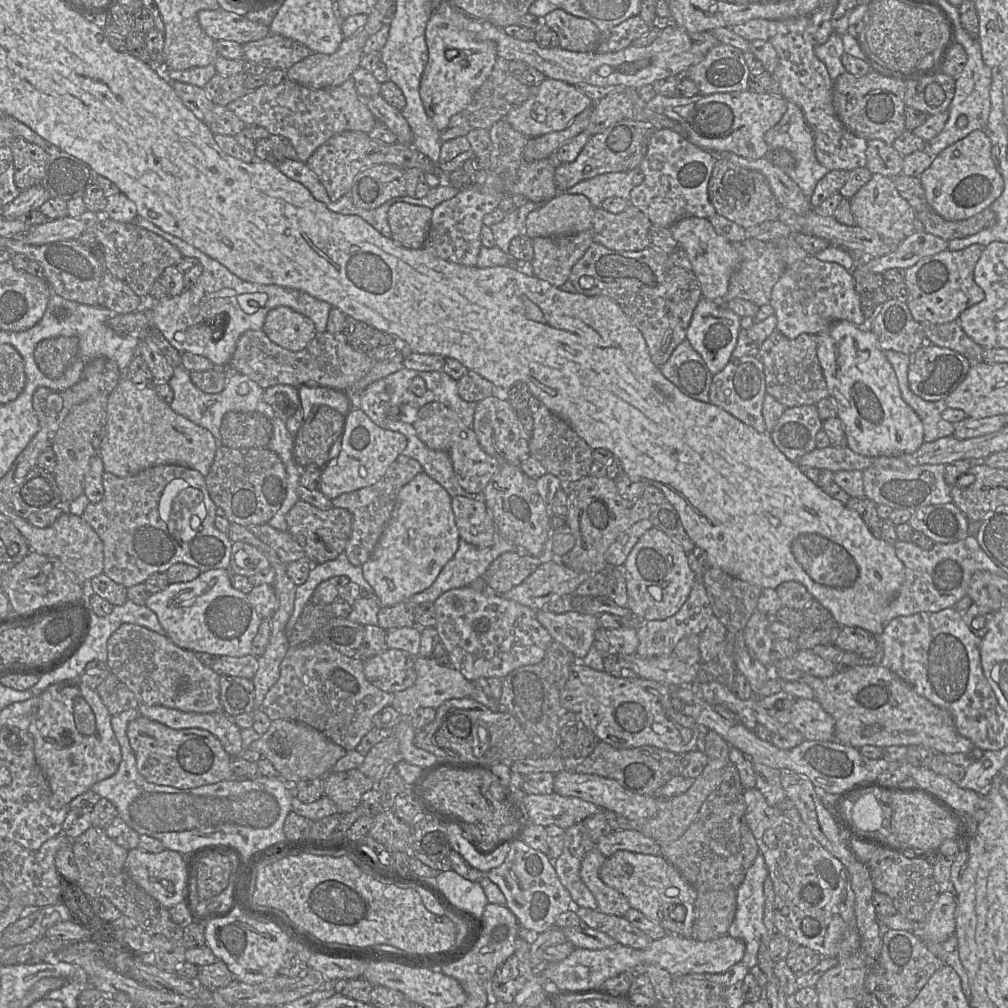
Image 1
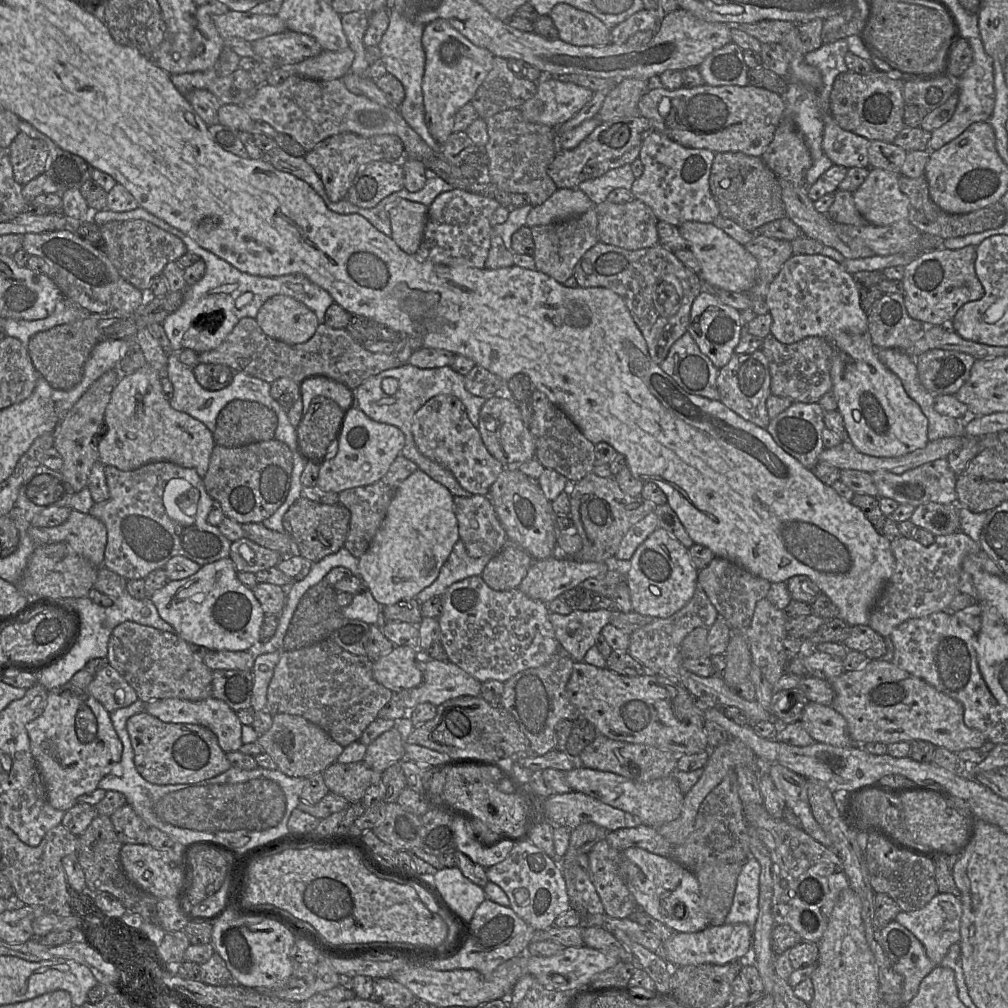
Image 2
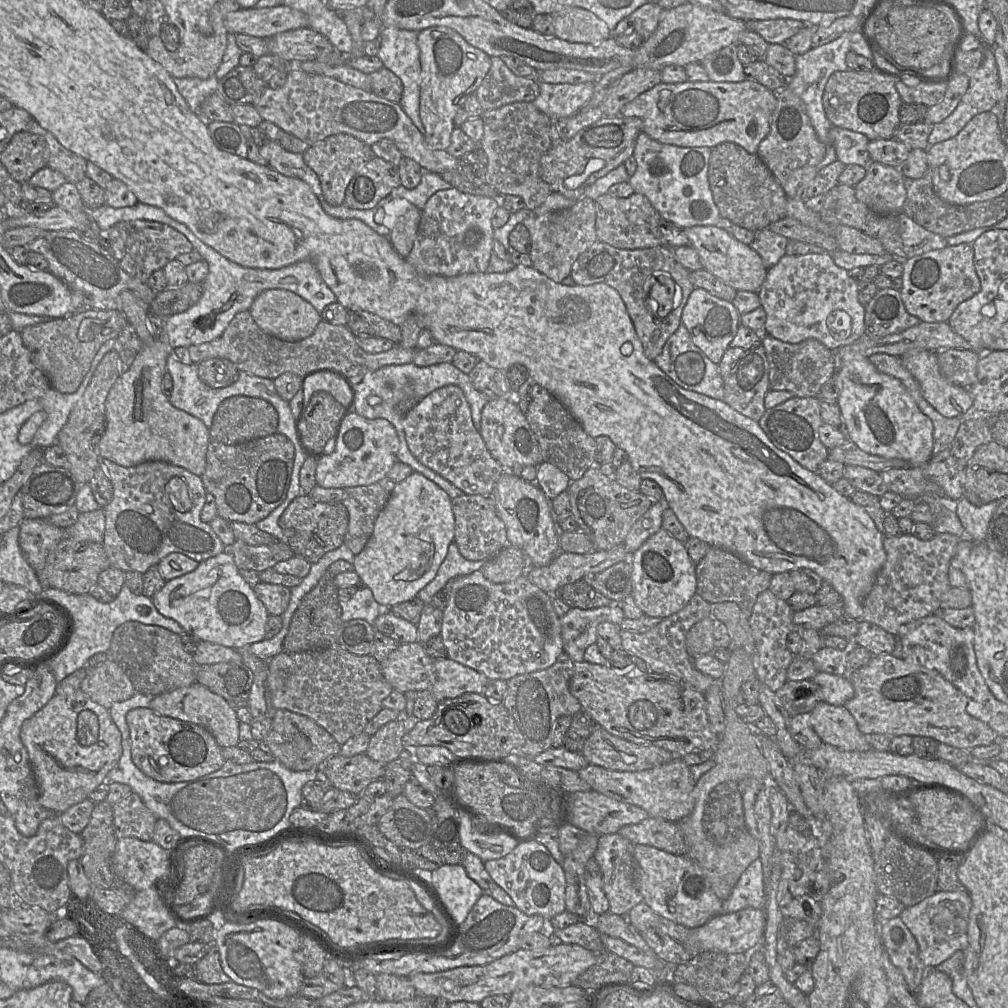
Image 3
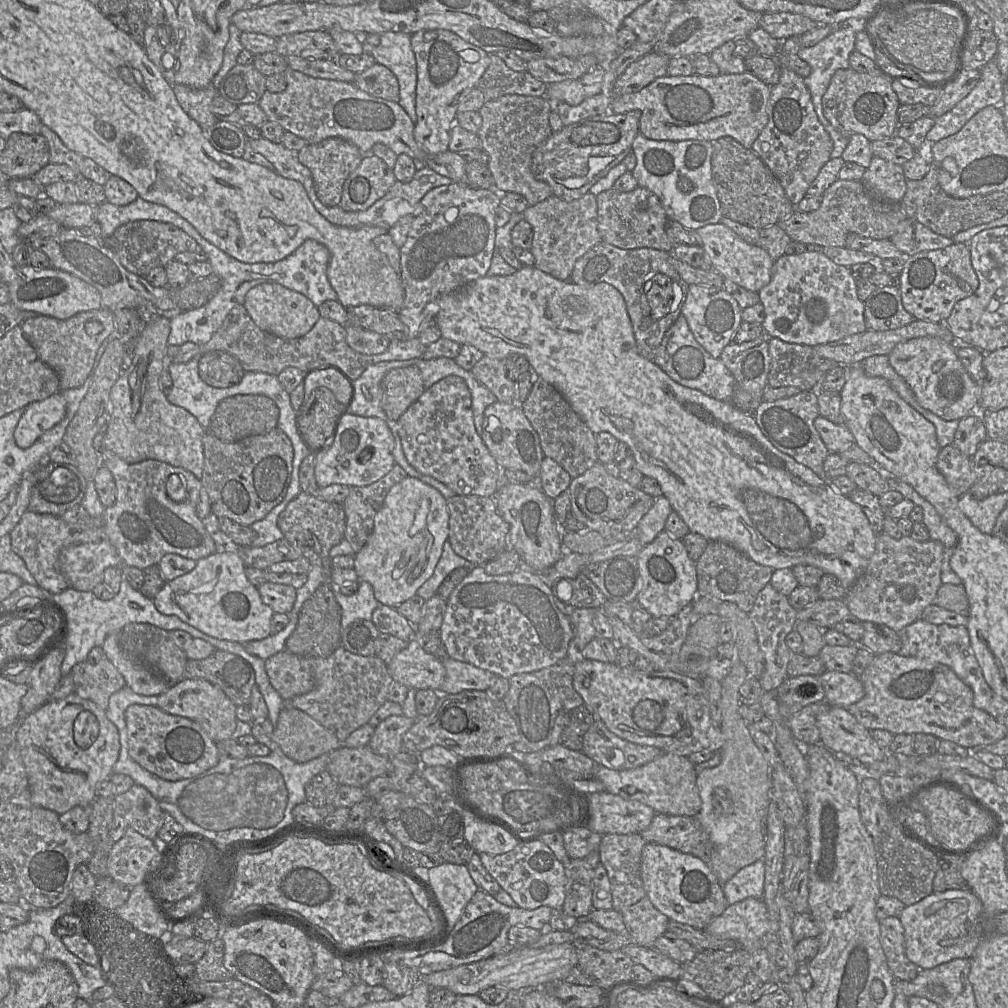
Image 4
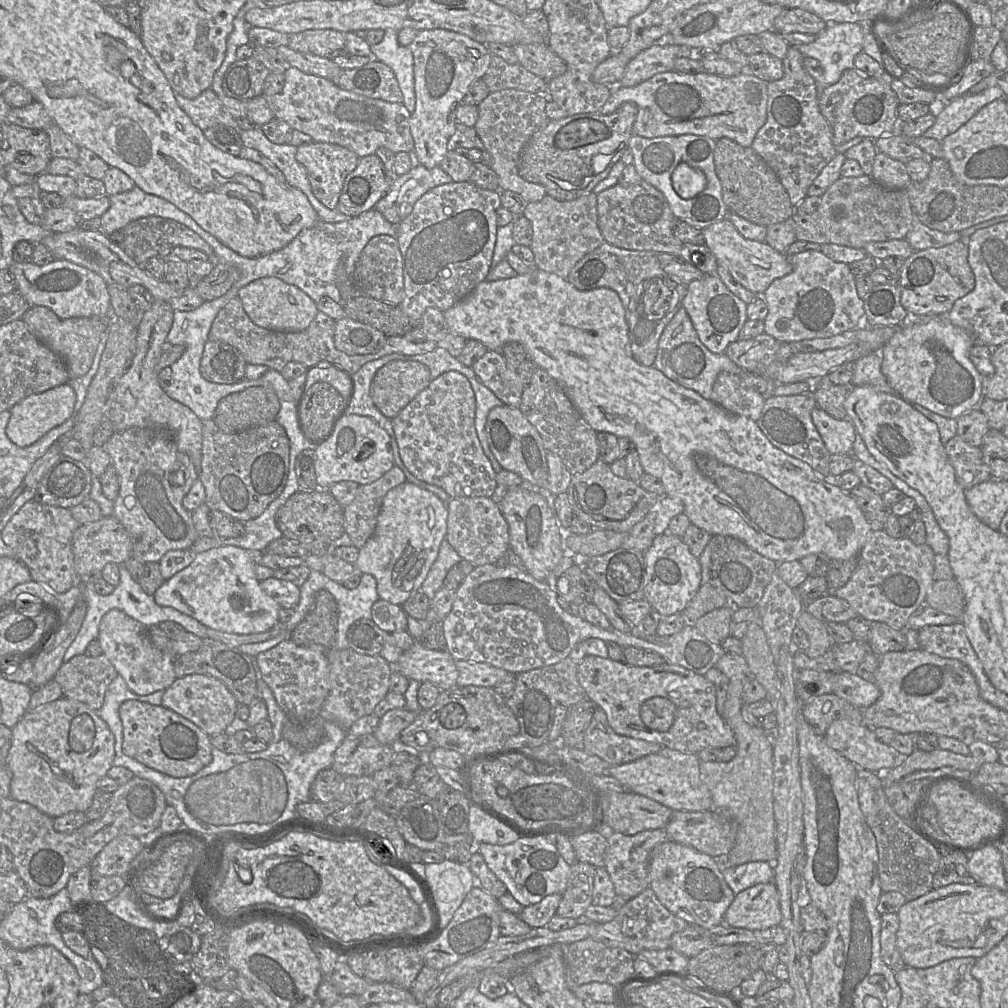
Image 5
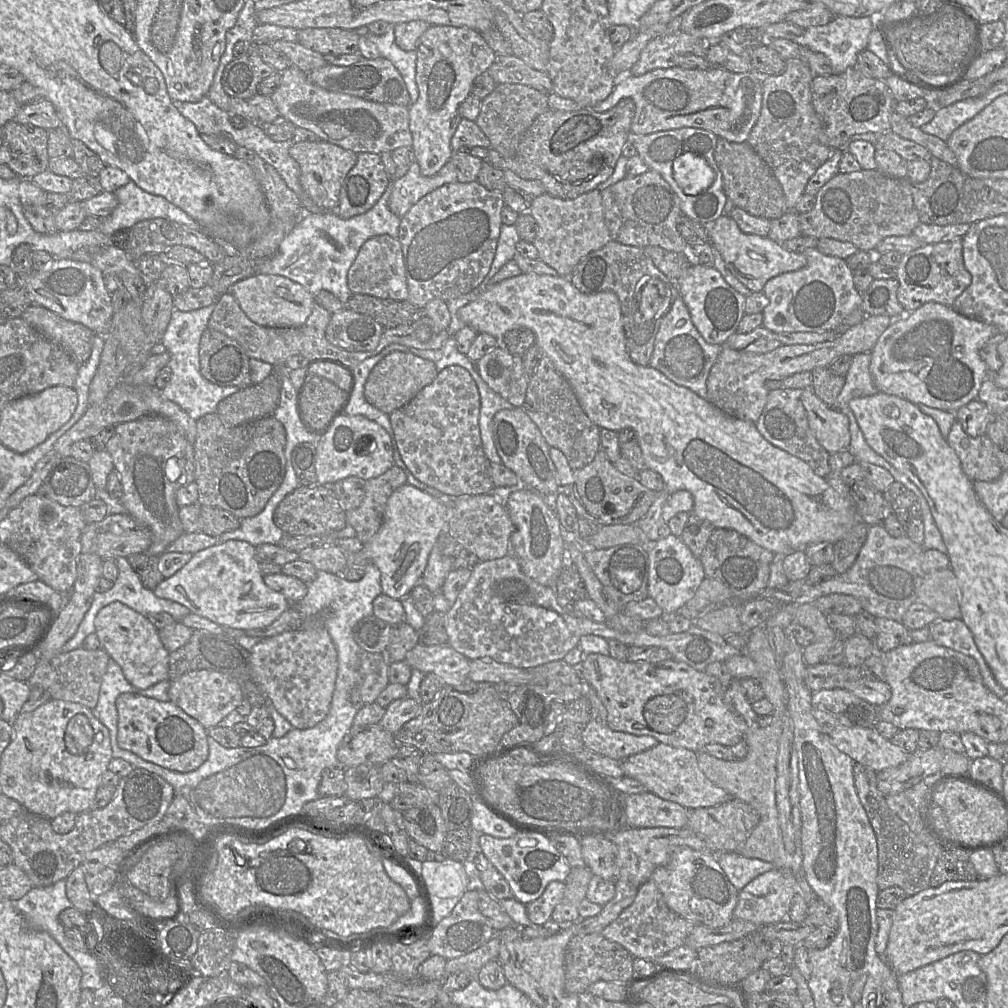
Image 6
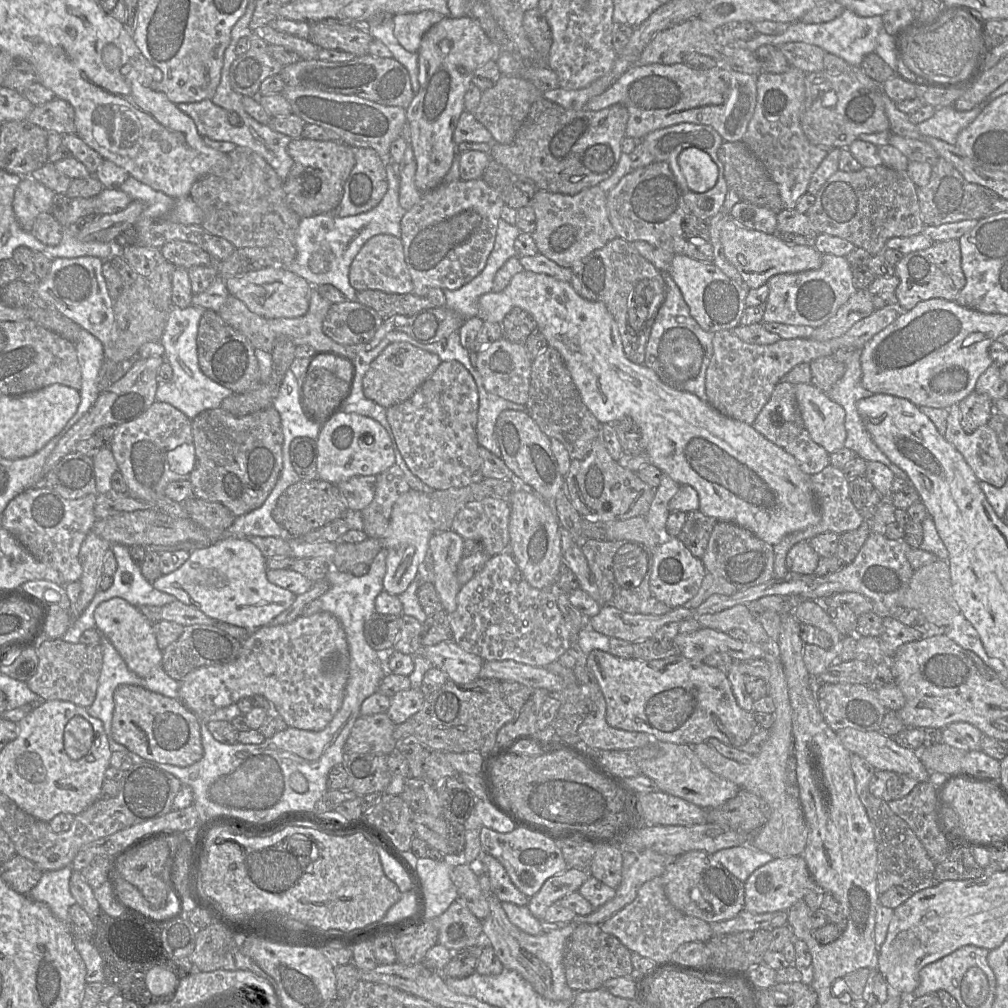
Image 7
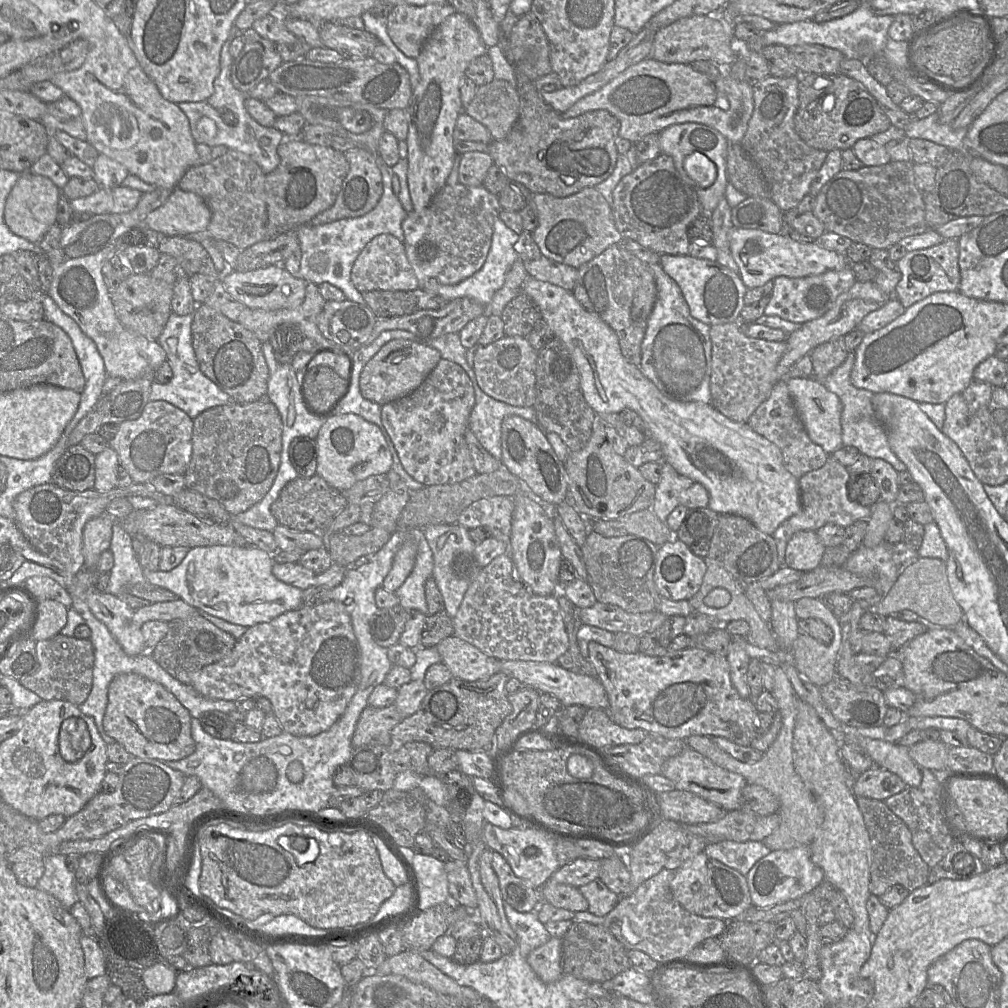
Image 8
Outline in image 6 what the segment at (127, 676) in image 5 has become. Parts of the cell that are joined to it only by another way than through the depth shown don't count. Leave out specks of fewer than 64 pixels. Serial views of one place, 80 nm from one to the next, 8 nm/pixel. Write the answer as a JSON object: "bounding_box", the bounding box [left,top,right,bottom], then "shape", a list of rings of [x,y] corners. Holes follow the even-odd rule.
{"bounding_box":[94,602,169,689],"shape":[[[112,602],[98,612],[94,623],[101,648],[121,667],[130,684],[139,689],[147,689],[169,679],[169,652],[164,648],[158,630],[147,616],[121,602]]]}

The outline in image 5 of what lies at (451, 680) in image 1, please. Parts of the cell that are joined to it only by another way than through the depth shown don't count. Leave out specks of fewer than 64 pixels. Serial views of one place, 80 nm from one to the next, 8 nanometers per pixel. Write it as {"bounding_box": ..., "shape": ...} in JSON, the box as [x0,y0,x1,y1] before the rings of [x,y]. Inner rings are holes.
{"bounding_box":[457,660,517,687],"shape":[[[457,660],[457,686],[494,687],[500,683],[514,681],[517,674],[494,667],[487,663]]]}

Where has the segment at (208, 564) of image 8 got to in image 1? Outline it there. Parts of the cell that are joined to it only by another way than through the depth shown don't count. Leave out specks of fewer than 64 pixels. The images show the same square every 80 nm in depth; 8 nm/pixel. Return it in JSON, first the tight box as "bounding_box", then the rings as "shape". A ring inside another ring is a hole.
{"bounding_box":[145,569,262,657],"shape":[[[226,569],[201,572],[196,579],[188,582],[169,583],[164,590],[150,594],[145,606],[157,615],[166,636],[176,646],[195,653],[216,656],[242,657],[251,654],[252,640],[262,620],[250,604],[247,595],[231,585],[230,572]]]}

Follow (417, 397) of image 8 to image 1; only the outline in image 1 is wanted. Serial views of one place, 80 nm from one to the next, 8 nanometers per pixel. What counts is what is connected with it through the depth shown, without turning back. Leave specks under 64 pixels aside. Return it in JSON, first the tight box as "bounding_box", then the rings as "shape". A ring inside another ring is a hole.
{"bounding_box":[414,402,502,496],"shape":[[[440,402],[427,403],[420,409],[414,429],[428,448],[449,454],[459,485],[466,492],[481,496],[502,462],[483,451],[474,430],[465,426],[450,408]]]}

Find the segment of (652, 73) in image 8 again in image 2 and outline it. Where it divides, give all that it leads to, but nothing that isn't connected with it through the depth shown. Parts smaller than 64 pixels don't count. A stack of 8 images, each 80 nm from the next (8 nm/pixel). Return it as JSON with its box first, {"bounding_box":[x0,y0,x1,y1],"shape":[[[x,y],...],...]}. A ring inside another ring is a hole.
{"bounding_box":[636,84,784,157],"shape":[[[707,84],[693,88],[681,87],[668,90],[658,87],[647,91],[639,100],[636,115],[647,118],[655,131],[661,132],[686,148],[707,149],[714,153],[741,152],[761,157],[774,137],[775,130],[784,115],[782,96],[764,88],[747,86],[711,86]]]}

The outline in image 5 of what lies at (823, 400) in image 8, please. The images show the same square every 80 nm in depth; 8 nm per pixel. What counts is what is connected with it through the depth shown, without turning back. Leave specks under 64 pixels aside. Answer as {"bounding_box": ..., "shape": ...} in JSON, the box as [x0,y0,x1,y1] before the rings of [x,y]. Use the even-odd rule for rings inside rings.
{"bounding_box":[811,406,856,454],"shape":[[[816,406],[811,417],[830,454],[851,454],[856,429],[849,419],[836,419]]]}

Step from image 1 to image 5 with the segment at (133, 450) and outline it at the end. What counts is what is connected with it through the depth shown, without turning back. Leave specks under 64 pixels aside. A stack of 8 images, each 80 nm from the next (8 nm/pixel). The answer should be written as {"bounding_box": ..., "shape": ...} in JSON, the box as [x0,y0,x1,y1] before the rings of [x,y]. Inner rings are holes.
{"bounding_box":[106,299,202,475],"shape":[[[155,299],[152,307],[143,313],[138,326],[136,352],[132,365],[116,387],[115,399],[106,419],[111,421],[115,431],[130,428],[159,428],[168,431],[177,449],[189,457],[199,475],[202,458],[202,420],[187,406],[166,395],[159,384],[156,371],[156,364],[162,354],[161,346],[172,327],[173,316],[174,310],[168,303]]]}

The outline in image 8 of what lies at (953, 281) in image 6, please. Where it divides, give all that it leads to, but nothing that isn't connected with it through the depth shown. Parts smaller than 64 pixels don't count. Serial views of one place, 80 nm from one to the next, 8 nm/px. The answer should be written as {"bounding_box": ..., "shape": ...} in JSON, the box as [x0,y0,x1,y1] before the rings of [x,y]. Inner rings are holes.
{"bounding_box":[895,239,961,309],"shape":[[[947,239],[929,248],[907,252],[896,262],[901,280],[896,285],[895,298],[907,309],[933,293],[958,291],[961,280],[958,258],[959,244],[956,239]]]}

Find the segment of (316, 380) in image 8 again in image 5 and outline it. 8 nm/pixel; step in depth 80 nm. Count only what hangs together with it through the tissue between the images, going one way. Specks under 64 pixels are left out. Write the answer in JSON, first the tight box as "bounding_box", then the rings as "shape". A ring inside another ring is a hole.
{"bounding_box":[299,382,345,441],"shape":[[[326,382],[314,383],[299,401],[304,432],[314,441],[327,436],[334,417],[345,403],[342,395]]]}

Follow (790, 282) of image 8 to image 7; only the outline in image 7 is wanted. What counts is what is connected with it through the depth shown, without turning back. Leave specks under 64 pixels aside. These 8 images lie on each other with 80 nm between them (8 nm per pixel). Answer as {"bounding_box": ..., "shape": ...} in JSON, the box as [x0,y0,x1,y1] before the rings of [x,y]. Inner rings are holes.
{"bounding_box":[763,255,858,328],"shape":[[[822,255],[818,269],[799,273],[783,273],[771,277],[767,285],[769,295],[763,321],[813,328],[826,323],[838,309],[858,290],[853,283],[852,267],[844,256]]]}

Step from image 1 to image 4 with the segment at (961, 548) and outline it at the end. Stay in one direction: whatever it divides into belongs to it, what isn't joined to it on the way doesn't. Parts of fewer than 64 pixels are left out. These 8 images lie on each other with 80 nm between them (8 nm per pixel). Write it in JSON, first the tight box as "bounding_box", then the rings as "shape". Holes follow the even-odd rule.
{"bounding_box":[846,532,945,632],"shape":[[[881,532],[868,566],[847,590],[846,602],[851,617],[861,622],[885,625],[895,632],[921,619],[925,608],[934,603],[942,585],[941,568],[945,547],[939,541],[919,542],[911,536],[894,539]]]}

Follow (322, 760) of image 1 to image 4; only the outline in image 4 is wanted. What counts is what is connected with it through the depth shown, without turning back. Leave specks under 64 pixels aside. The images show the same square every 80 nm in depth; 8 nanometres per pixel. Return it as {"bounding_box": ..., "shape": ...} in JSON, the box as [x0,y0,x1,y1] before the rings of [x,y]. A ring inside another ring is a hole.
{"bounding_box":[272,702,342,763],"shape":[[[286,702],[272,732],[272,744],[298,763],[308,762],[342,746],[331,731]]]}

